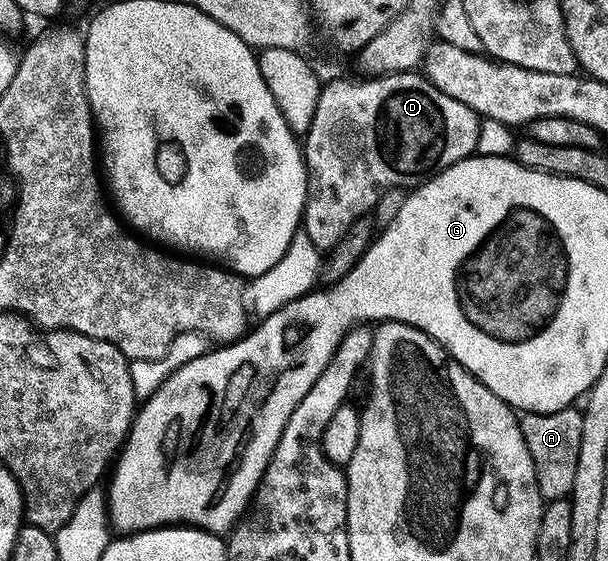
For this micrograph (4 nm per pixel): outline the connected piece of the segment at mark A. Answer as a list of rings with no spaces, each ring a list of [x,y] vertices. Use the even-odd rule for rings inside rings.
[[[568,407],[552,413],[523,413],[519,417],[519,426],[525,447],[529,447],[529,455],[533,459],[537,487],[544,502],[570,498],[573,479],[577,476],[577,459],[581,455],[582,412]]]

